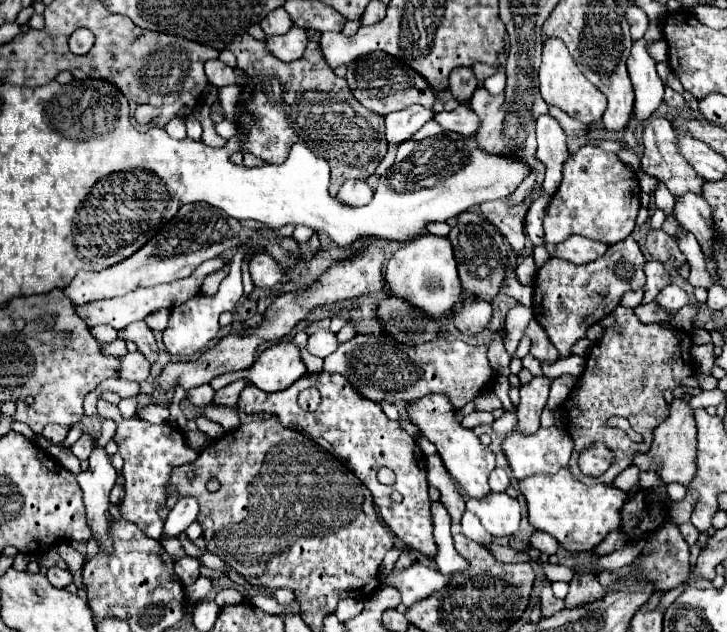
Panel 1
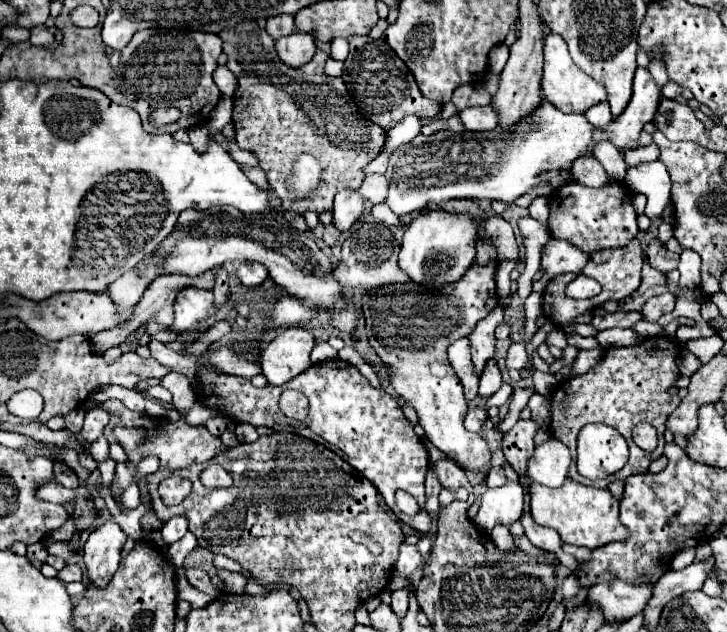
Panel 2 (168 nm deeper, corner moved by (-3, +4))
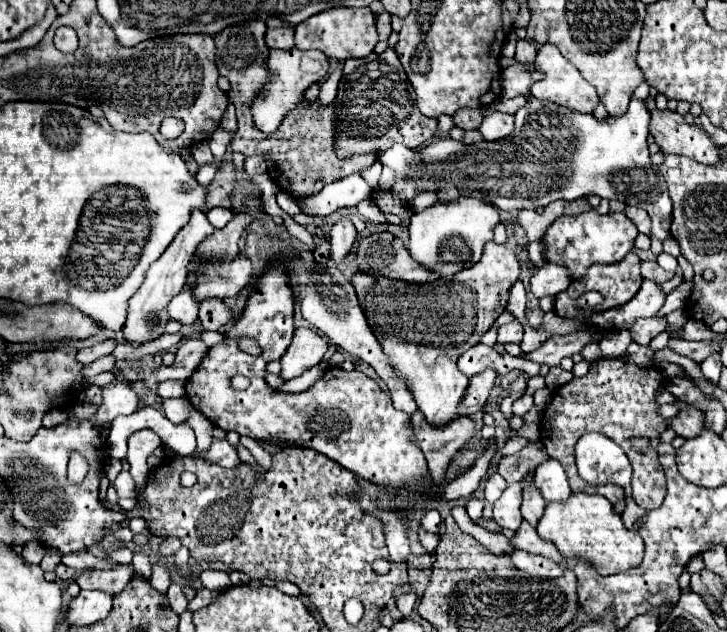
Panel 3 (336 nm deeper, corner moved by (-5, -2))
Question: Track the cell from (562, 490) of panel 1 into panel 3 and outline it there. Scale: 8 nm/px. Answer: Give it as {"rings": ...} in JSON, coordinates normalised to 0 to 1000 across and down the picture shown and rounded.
{"rings":[[[787,782],[779,794],[757,794],[737,832],[740,845],[765,861],[773,880],[798,880],[814,889],[828,908],[847,908],[872,899],[883,889],[886,858],[883,851],[864,839],[845,810],[845,801],[825,782]]]}

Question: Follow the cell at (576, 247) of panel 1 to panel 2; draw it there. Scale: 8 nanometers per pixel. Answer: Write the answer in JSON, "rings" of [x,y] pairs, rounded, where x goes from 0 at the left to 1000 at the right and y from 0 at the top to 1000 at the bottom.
{"rings":[[[757,377],[757,383],[751,386],[751,392],[746,399],[746,421],[743,424],[746,424],[748,437],[732,448],[732,460],[748,462],[754,446],[770,434],[779,434],[779,430],[798,434],[806,415],[809,415],[809,402],[798,399],[795,392],[790,392],[781,383]]]}

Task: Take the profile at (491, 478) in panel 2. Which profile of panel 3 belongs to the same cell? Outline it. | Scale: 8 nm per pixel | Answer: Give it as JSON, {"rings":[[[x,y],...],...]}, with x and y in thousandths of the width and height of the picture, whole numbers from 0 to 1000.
{"rings":[[[680,747],[680,750],[669,759],[669,772],[666,772],[666,778],[669,778],[669,791],[671,791],[674,797],[682,794],[682,791],[688,788],[688,782],[693,778],[696,769],[699,769],[696,759],[693,759],[685,747]]]}

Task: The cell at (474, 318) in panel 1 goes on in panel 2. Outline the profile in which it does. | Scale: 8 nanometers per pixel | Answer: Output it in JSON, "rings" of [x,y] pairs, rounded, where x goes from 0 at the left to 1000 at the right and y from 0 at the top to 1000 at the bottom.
{"rings":[[[682,484],[682,491],[677,491],[677,497],[671,497],[666,506],[660,506],[652,519],[652,525],[644,532],[644,538],[649,541],[649,576],[652,585],[657,589],[657,595],[663,595],[666,579],[674,566],[680,566],[682,557],[682,535],[680,535],[680,522],[682,516],[691,509],[691,487]]]}

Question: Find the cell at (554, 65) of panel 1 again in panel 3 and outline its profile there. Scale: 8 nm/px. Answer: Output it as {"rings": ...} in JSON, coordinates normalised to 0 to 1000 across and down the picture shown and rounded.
{"rings":[[[762,70],[743,73],[743,79],[737,85],[737,111],[748,114],[748,123],[732,133],[732,142],[729,142],[732,152],[762,161],[768,168],[779,168],[779,171],[801,177],[801,180],[814,180],[814,174],[825,165],[820,139],[814,133],[809,133],[809,127],[803,127],[803,120],[795,114],[795,108],[784,95],[779,95]]]}

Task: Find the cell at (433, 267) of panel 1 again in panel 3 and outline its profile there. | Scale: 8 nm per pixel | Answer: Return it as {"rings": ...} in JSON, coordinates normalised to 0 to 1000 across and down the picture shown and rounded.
{"rings":[[[635,310],[613,323],[602,320],[564,345],[561,399],[589,430],[600,437],[622,437],[638,427],[638,421],[652,421],[660,411],[663,392],[680,373],[680,358],[685,351],[685,332],[663,316]]]}

